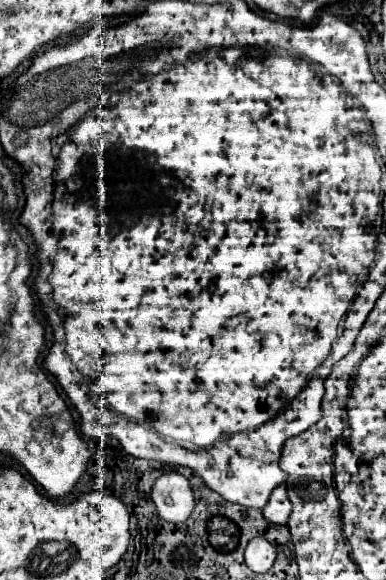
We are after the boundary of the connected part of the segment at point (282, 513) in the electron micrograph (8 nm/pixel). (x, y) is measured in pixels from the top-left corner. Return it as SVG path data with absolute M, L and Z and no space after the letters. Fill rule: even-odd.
M280 484L272 496L270 496L270 502L266 504L266 508L262 510L264 512L264 518L272 524L286 524L288 522L288 514L292 510L292 502L288 500L288 494L286 494L286 486Z

